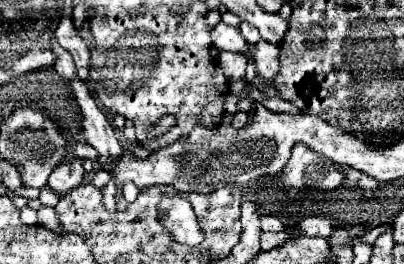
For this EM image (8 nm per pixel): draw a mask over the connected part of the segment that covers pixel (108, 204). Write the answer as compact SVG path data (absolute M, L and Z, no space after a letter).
M111 180L103 188L103 204L105 208L110 212L116 211L115 192L116 192L115 184L113 184L113 180Z

